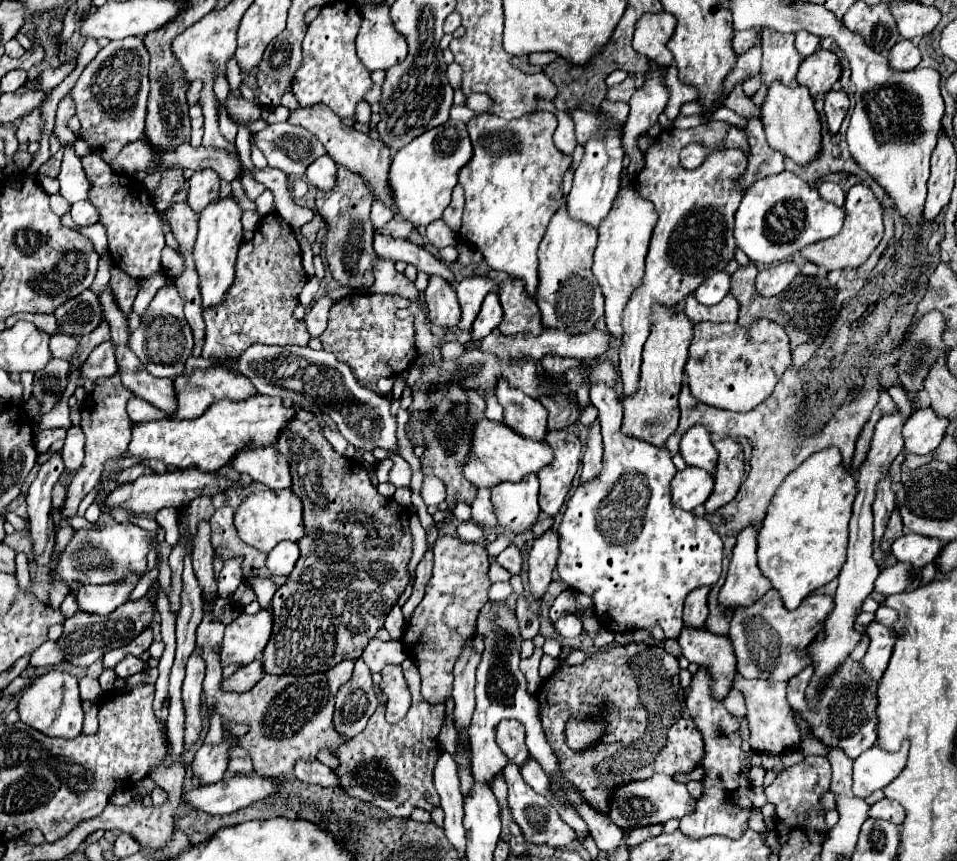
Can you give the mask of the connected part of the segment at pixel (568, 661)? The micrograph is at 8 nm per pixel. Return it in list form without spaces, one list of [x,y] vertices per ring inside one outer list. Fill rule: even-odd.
[[[574,650],[564,660],[560,661],[553,674],[559,671],[564,665],[579,665],[582,664],[588,656],[579,650]]]

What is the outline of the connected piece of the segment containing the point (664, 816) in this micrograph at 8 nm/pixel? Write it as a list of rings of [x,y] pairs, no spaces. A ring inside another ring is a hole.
[[[654,775],[646,781],[630,781],[626,785],[616,787],[610,799],[608,817],[620,829],[634,829],[634,827],[652,825],[652,823],[666,823],[668,819],[680,819],[692,813],[692,809],[694,809],[694,801],[686,791],[686,785],[676,783],[668,775]]]

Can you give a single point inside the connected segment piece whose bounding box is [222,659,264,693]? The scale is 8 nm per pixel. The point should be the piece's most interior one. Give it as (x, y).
(245, 678)

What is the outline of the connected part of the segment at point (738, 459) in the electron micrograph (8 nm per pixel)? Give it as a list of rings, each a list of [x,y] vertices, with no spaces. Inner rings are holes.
[[[720,439],[714,441],[720,457],[718,457],[718,465],[716,465],[716,475],[714,475],[714,491],[708,497],[708,501],[704,503],[706,513],[714,513],[716,509],[720,509],[722,505],[730,503],[744,479],[744,453],[738,441],[734,439]]]

